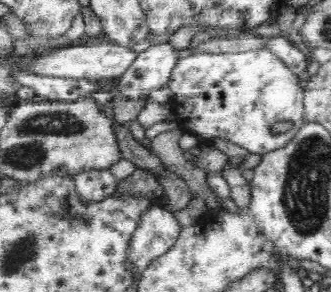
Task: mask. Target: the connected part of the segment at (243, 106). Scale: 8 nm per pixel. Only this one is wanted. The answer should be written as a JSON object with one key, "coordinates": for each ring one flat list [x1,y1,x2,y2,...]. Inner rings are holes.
{"coordinates":[[266,47,260,48,258,50,249,50,244,52,225,52,225,53,195,53,189,52,184,58,179,58,177,65,172,69,168,86,172,91,172,102,173,102,173,111,175,111,175,122,180,127,183,133,189,133,195,136,200,143,209,143,209,140,214,138,223,138,227,141,243,147,246,151,249,151,250,154,259,154,264,156,267,153,283,149,285,145,289,145,293,141,293,137,299,133,299,129,305,125,304,120,304,89,299,86,300,79,296,76,288,67,285,65,285,62,274,52],[280,122,291,122,292,127,285,134,271,134,269,129,272,129,274,124]]}

